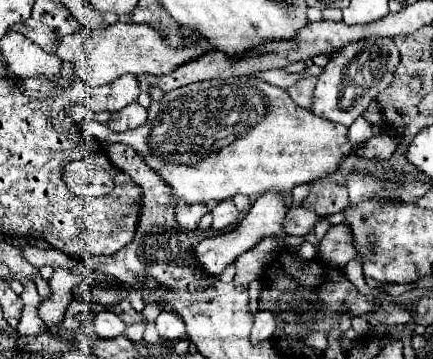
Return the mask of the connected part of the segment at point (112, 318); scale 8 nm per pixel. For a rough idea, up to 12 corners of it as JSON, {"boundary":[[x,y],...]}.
{"boundary":[[114,312],[96,314],[94,328],[100,338],[124,334],[126,324]]}

